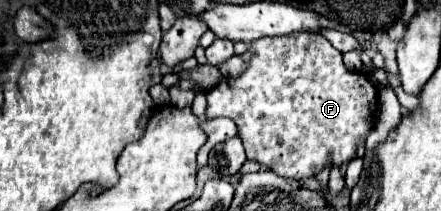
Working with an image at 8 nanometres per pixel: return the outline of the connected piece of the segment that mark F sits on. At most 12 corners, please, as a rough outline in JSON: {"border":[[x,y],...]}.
{"border":[[320,33],[250,43],[208,91],[248,159],[304,179],[356,157],[378,91]]}

